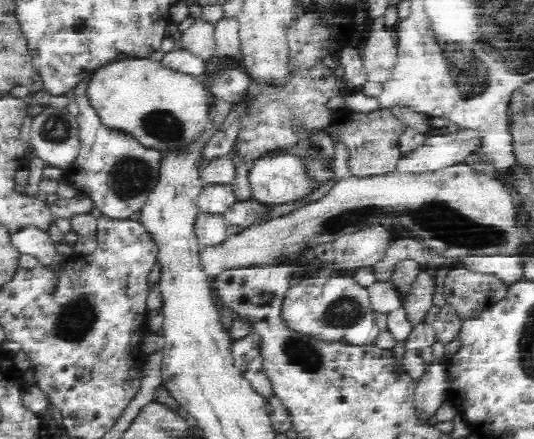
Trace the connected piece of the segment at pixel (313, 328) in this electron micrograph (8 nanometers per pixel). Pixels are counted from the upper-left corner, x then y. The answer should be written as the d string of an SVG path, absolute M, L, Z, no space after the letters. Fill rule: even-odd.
M326 268L291 285L282 304L283 321L291 330L325 342L355 346L375 343L380 334L375 313L367 288L359 286L353 277L336 275Z

